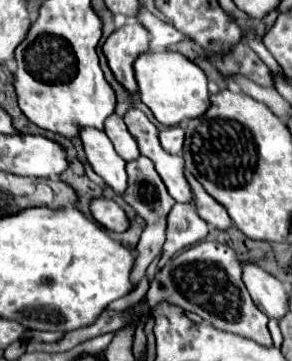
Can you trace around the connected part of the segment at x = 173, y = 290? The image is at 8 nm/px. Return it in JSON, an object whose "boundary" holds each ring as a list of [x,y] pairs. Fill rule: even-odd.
{"boundary":[[[203,240],[179,252],[171,258],[151,280],[145,304],[157,306],[161,302],[169,302],[181,306],[183,310],[199,314],[205,322],[215,324],[219,330],[235,332],[239,336],[247,336],[259,344],[273,344],[267,328],[267,316],[253,304],[243,280],[241,280],[241,262],[231,246],[221,242]],[[179,294],[179,296],[171,296]]]}

